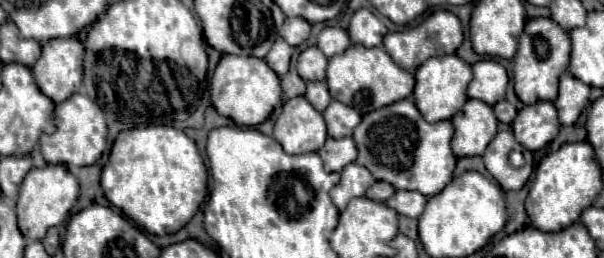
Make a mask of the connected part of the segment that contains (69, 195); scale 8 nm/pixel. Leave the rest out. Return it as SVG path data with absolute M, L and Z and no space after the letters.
M46 165L42 169L34 167L28 173L28 177L24 177L18 193L16 215L18 215L20 231L24 233L26 239L32 239L32 241L42 239L48 227L60 225L68 219L76 199L78 199L78 181L64 165Z

